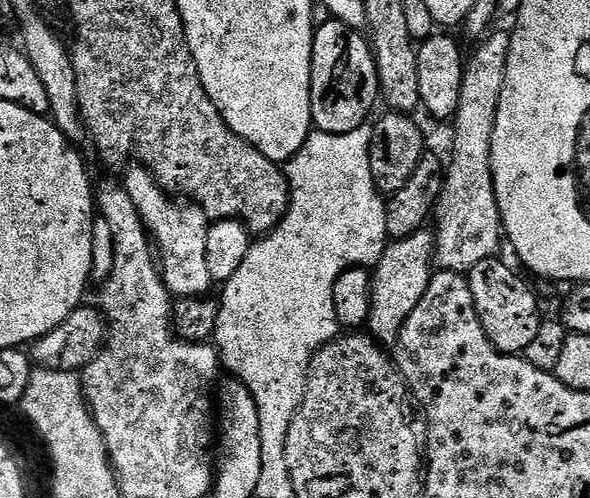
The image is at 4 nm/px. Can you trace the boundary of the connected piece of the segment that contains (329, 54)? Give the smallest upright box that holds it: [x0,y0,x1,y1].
[311,22,380,135]

